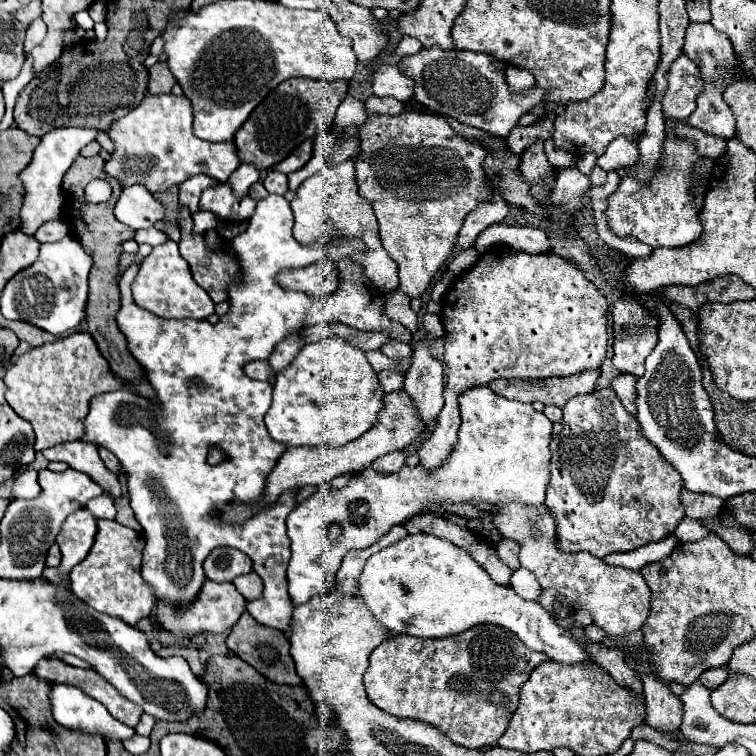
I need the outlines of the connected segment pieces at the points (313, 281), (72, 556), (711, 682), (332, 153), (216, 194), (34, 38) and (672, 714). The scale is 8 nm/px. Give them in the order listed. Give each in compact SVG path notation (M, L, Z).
M332 262L312 264L300 270L288 270L278 276L280 286L302 290L316 298L326 298L338 288L338 270Z
M86 508L70 514L56 537L62 562L57 567L45 567L44 576L49 582L56 582L62 572L70 572L72 566L80 564L94 544L97 532L97 518L94 518Z
M720 666L720 668L710 668L708 672L702 672L700 674L700 682L706 686L706 688L718 688L726 678L728 678L728 666Z
M338 110L334 124L330 132L316 134L314 137L314 152L312 160L288 176L290 190L296 192L296 188L304 182L304 178L316 174L320 168L326 168L328 164L340 164L348 158L354 158L360 148L358 136L348 136L346 128L356 126L360 128L366 120L366 114L356 114L356 110Z
M220 183L202 192L200 208L218 214L220 222L240 222L252 216L256 208L256 200L252 200L250 196L236 198L227 183Z
M38 18L26 30L24 52L29 52L36 44L40 44L44 40L44 36L46 36L46 24L41 18Z
M640 672L646 700L646 724L658 732L674 734L680 730L684 704L672 690L652 674Z

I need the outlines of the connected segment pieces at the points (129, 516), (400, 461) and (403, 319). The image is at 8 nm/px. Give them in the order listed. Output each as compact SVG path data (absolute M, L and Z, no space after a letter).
M126 496L116 498L116 510L118 510L118 514L116 514L116 522L124 524L124 526L128 526L128 528L132 528L132 530L142 532L140 522L136 520L136 516L134 516L134 512L132 512L132 506L128 504L128 498L126 498Z
M390 452L386 456L380 456L372 464L372 468L382 472L382 474L392 474L392 472L398 472L404 466L404 460L406 460L406 452Z
M394 288L388 294L388 318L392 316L392 320L404 324L405 328L415 333L418 329L418 317L410 308L410 300L408 296L404 296L404 292L400 292L400 288Z

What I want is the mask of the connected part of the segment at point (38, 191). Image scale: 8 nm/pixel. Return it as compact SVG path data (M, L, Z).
M56 128L48 132L48 136L40 138L40 144L36 146L32 154L32 162L24 172L20 172L20 182L24 184L24 204L20 209L21 227L26 235L33 236L48 220L54 220L62 214L64 208L64 192L62 192L62 176L78 156L80 148L84 148L88 142L96 140L96 130L90 128Z

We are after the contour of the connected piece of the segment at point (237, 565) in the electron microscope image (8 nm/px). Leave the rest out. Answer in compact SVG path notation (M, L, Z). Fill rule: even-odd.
M214 548L204 562L204 572L208 580L232 582L240 574L252 572L250 558L236 548Z

